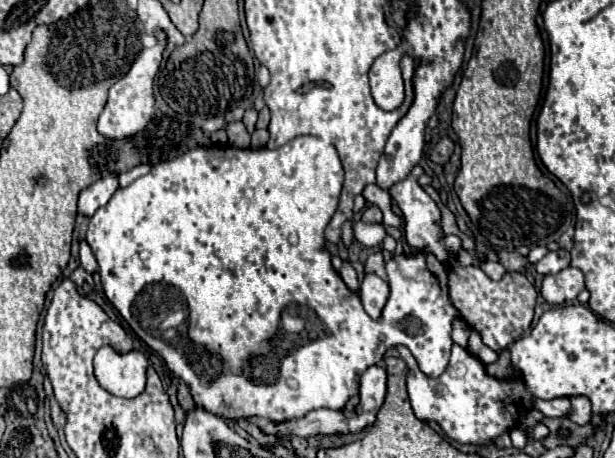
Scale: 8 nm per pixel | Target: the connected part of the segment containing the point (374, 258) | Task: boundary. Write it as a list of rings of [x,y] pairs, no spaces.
[[[377,251],[377,253],[371,253],[365,261],[365,273],[375,273],[379,275],[381,279],[387,279],[387,273],[385,273],[385,263],[383,263],[383,255]]]

